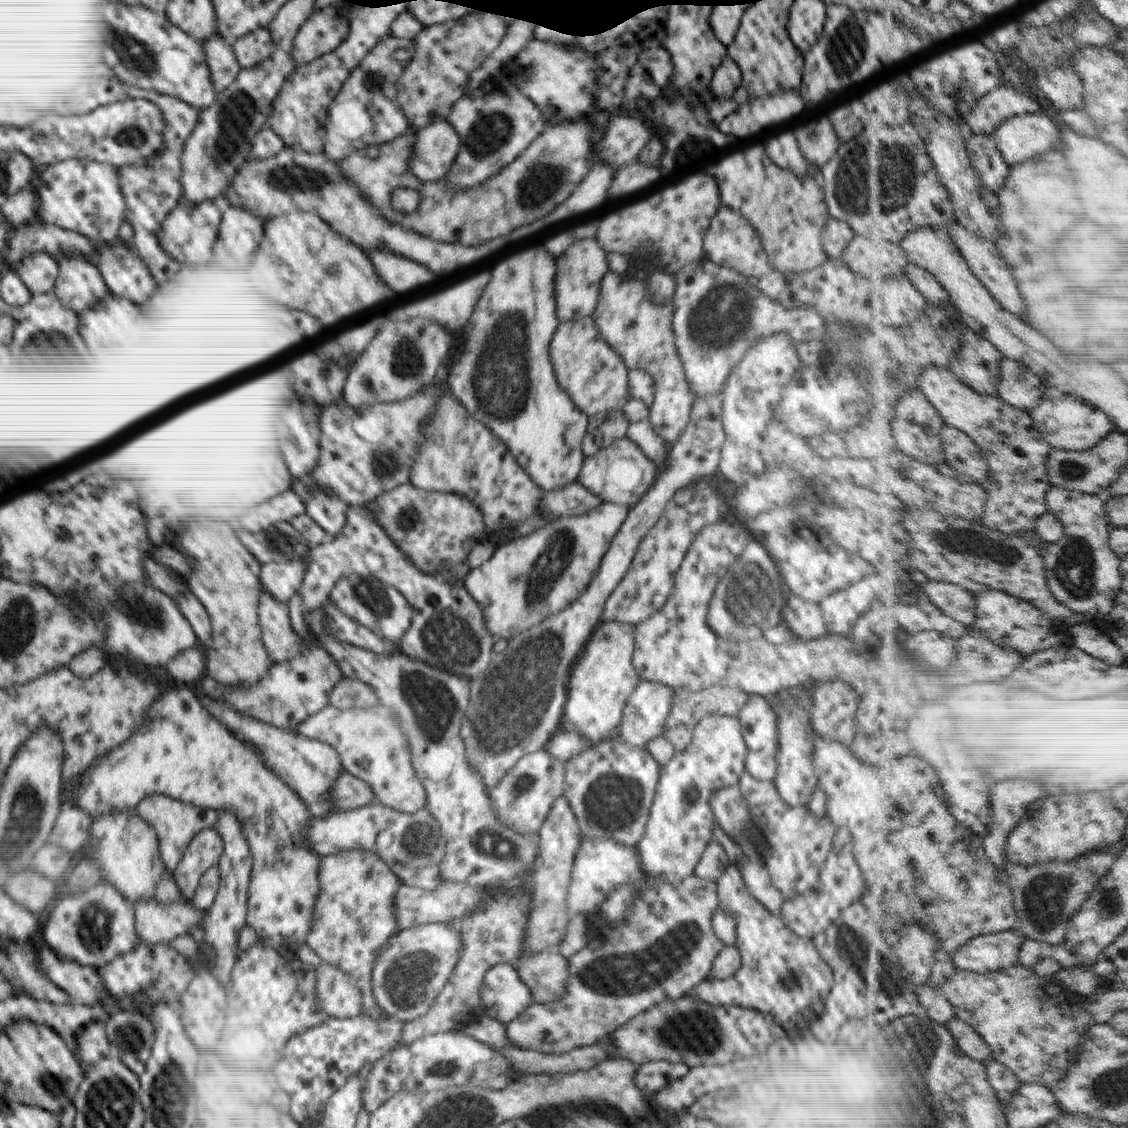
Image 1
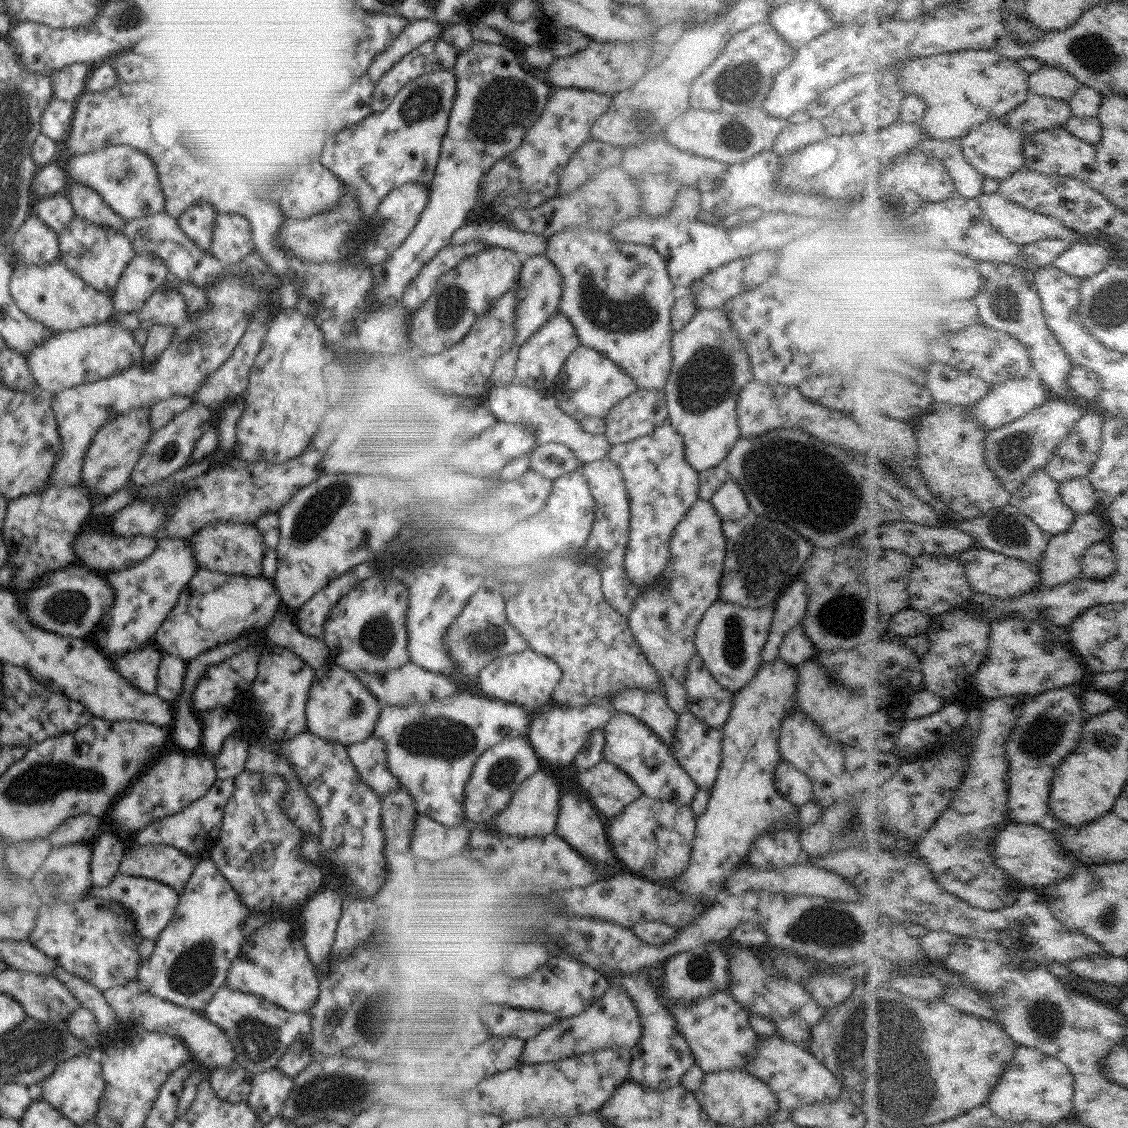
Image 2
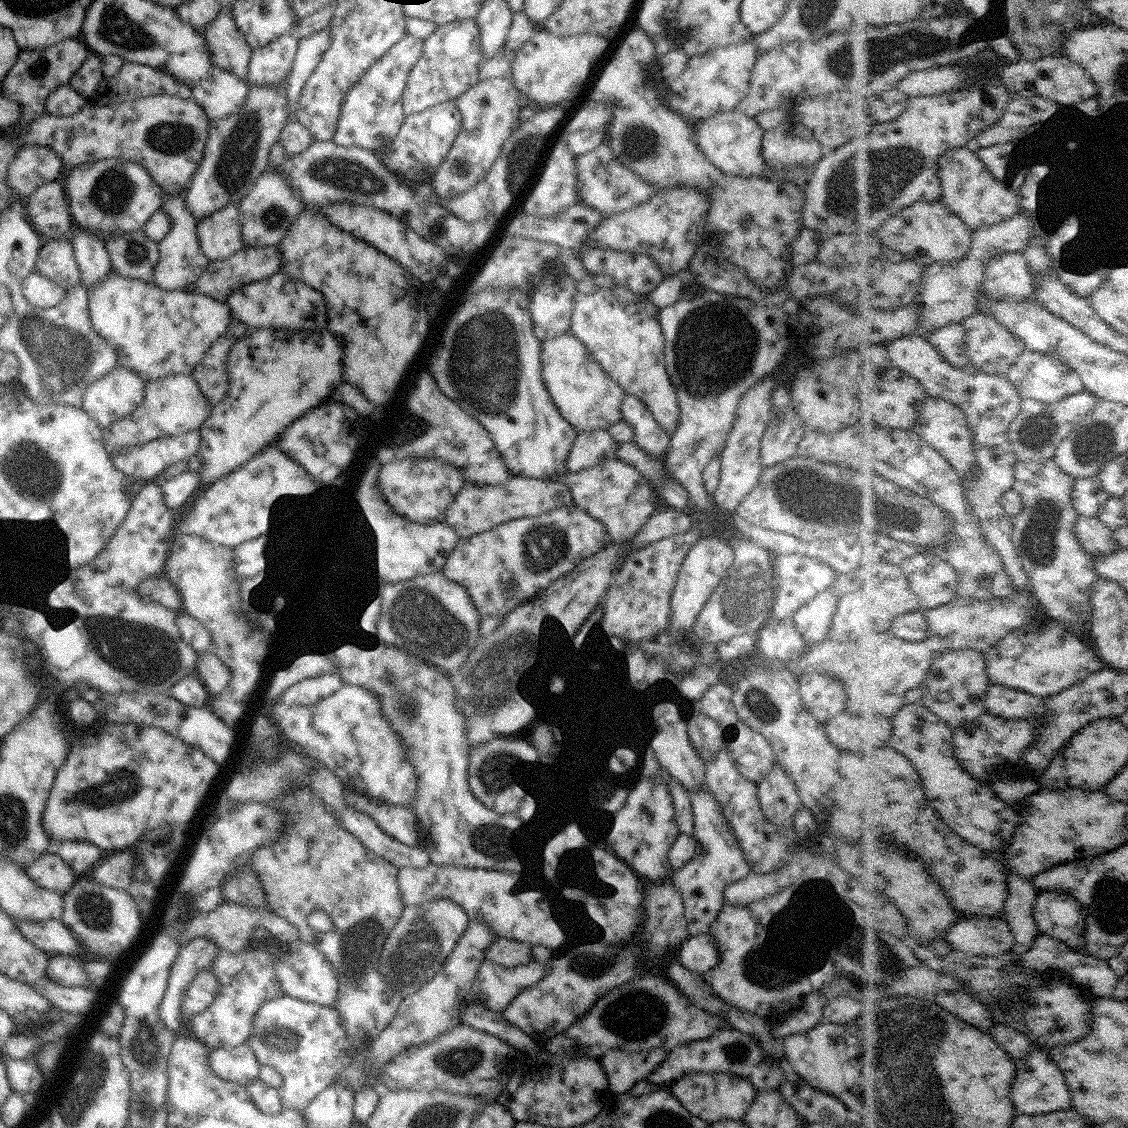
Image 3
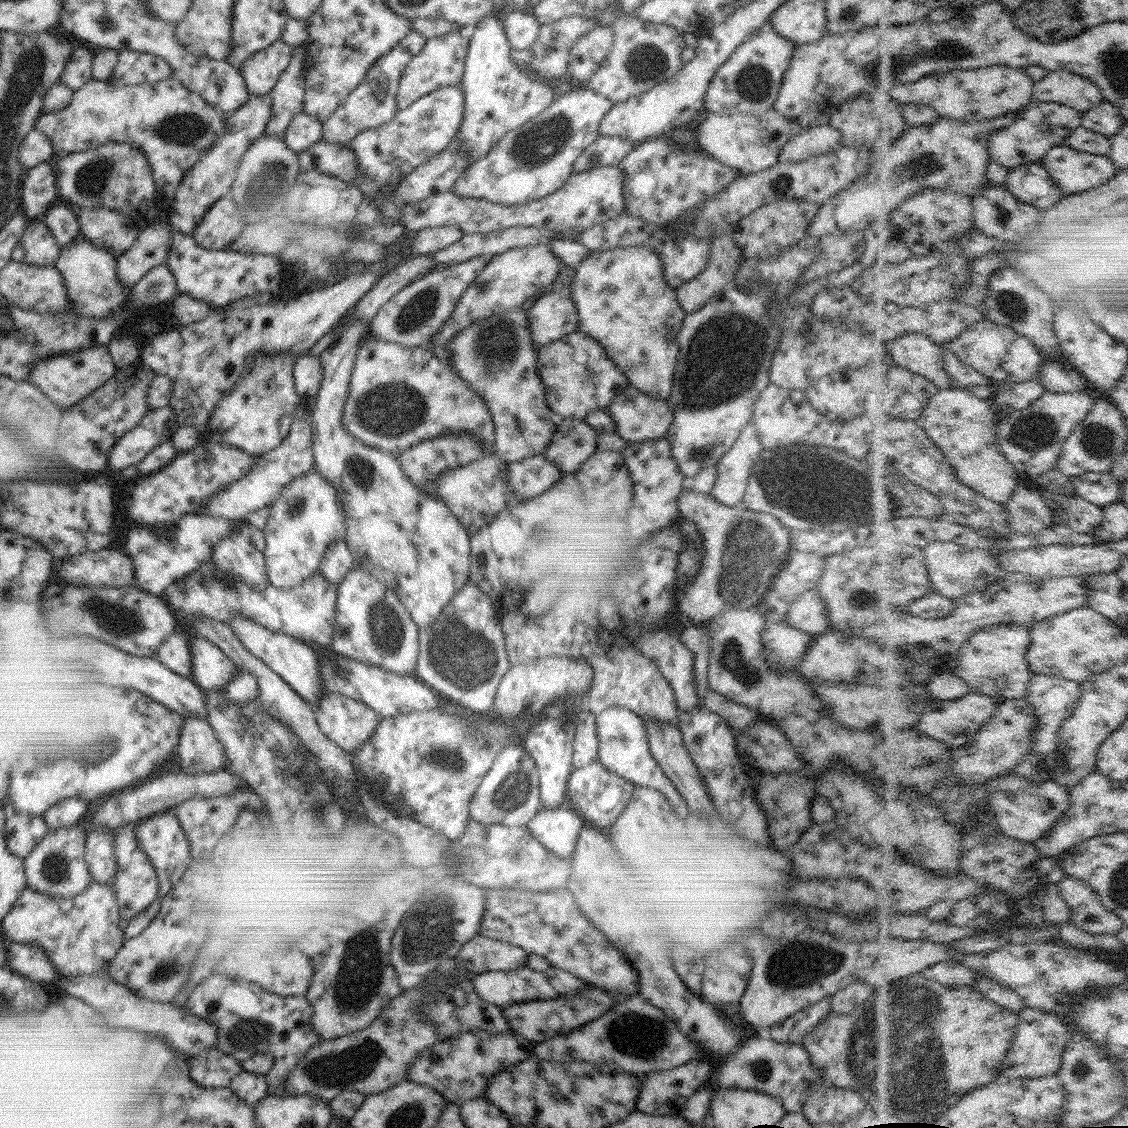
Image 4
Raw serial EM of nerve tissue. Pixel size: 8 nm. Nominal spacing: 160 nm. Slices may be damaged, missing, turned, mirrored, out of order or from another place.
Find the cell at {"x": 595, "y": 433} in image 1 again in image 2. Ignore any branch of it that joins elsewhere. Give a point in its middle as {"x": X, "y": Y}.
{"x": 558, "y": 460}

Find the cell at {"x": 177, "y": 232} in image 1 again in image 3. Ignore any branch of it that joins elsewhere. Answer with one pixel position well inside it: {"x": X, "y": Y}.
{"x": 220, "y": 235}

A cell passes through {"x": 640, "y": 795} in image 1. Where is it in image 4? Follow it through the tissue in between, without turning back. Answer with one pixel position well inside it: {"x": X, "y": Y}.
{"x": 584, "y": 786}

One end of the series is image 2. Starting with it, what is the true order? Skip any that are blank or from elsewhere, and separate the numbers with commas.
2, 4, 3, 1

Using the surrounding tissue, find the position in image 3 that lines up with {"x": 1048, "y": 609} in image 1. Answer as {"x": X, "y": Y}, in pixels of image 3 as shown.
{"x": 1018, "y": 585}

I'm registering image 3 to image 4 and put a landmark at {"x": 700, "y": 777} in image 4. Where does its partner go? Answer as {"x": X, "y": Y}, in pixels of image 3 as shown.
{"x": 704, "y": 784}

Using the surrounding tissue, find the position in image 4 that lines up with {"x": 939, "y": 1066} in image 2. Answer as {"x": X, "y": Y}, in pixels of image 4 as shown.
{"x": 943, "y": 1041}

